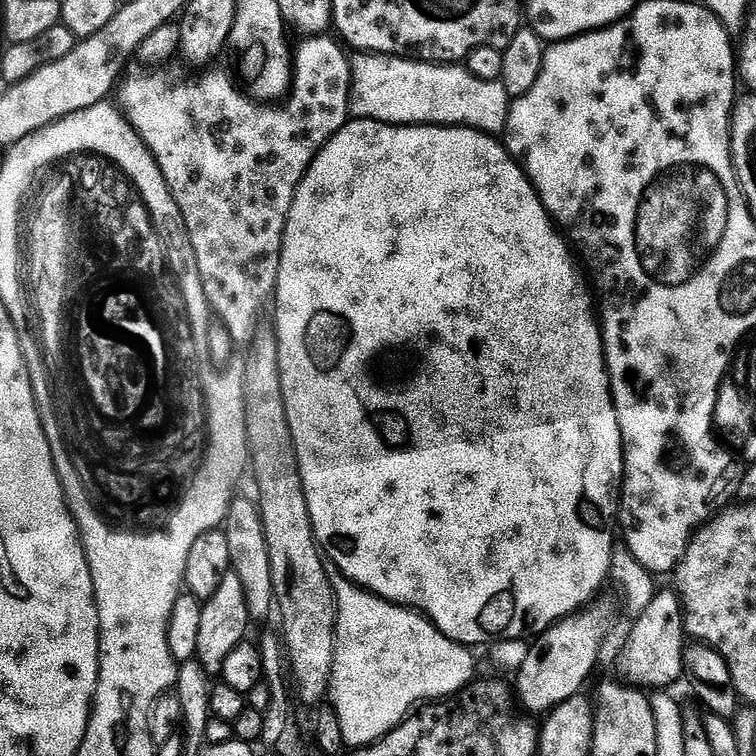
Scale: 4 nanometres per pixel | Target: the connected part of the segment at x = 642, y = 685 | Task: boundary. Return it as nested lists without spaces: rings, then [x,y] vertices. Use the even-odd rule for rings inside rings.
[[[657,591],[655,598],[642,610],[642,614],[635,617],[632,629],[628,632],[628,641],[624,644],[624,649],[620,652],[620,672],[629,685],[641,690],[648,688],[668,688],[679,676],[685,675],[684,670],[684,646],[686,643],[686,633],[684,630],[684,611],[680,609],[680,600],[677,599],[675,591]]]

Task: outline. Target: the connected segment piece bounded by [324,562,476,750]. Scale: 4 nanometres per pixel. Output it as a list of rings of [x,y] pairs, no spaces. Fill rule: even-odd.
[[[328,562],[324,569],[336,599],[336,641],[326,696],[338,714],[338,726],[342,726],[342,738],[349,749],[376,743],[407,720],[417,706],[455,697],[473,683],[476,660],[465,645],[438,631],[427,616],[358,587],[340,573],[338,566]]]

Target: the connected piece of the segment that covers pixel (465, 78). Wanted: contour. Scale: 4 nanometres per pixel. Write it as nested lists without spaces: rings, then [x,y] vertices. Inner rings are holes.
[[[360,52],[351,57],[350,63],[352,65],[350,112],[353,117],[405,126],[427,124],[475,128],[477,132],[489,134],[500,134],[507,129],[510,97],[499,80],[482,82],[482,78],[474,78],[474,74],[470,74],[467,67],[456,64],[425,64],[402,56],[381,56],[378,52]]]

